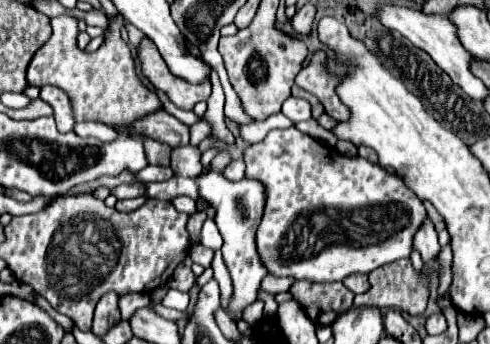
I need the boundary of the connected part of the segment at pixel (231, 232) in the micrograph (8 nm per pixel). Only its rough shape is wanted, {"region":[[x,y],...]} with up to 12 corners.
{"region":[[195,178],[215,208],[233,278],[231,312],[257,300],[265,266],[255,232],[263,182]]}

